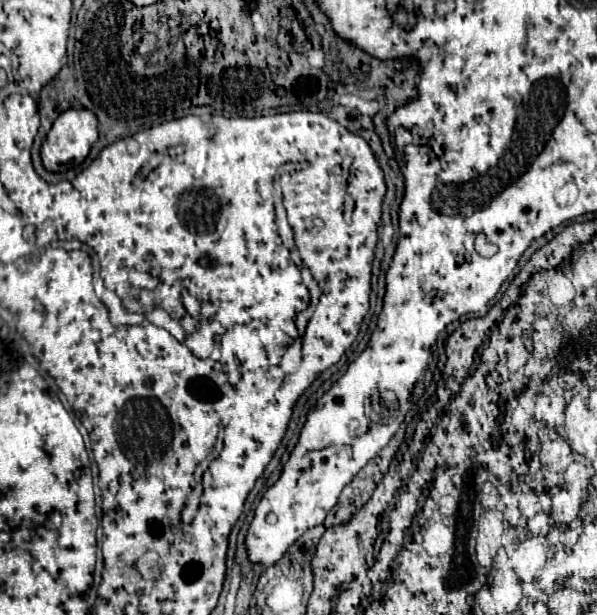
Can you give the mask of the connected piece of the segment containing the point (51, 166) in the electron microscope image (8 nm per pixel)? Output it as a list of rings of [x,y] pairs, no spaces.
[[[66,110],[52,124],[40,156],[48,172],[60,172],[60,164],[78,166],[98,140],[98,118],[88,110]]]

